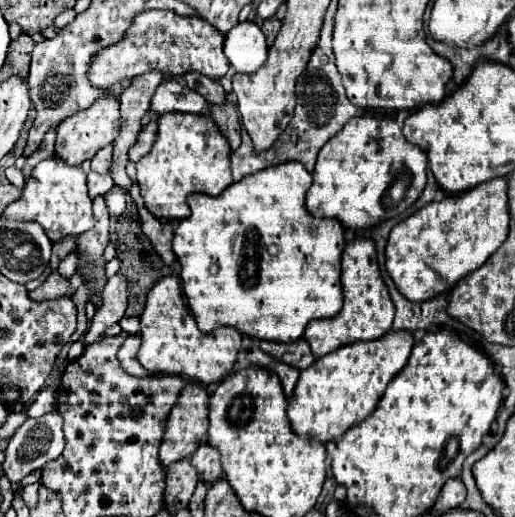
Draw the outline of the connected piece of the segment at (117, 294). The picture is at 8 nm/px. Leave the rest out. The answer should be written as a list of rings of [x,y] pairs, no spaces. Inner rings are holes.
[[[116,273],[108,279],[104,287],[104,305],[96,309],[90,329],[84,335],[84,343],[92,345],[96,339],[102,337],[106,327],[118,323],[124,317],[126,305],[128,305],[128,279],[122,273]]]

